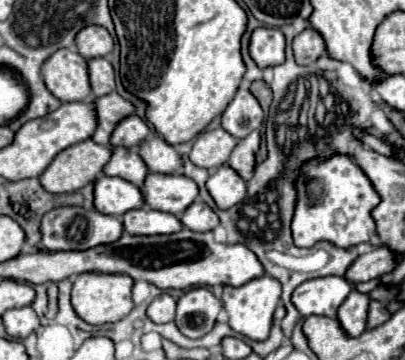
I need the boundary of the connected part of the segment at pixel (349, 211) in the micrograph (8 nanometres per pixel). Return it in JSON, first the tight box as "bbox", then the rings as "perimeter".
{"bbox":[292,154,380,248],"perimeter":[[[334,154],[328,160],[308,162],[300,170],[296,188],[298,204],[292,220],[292,238],[296,246],[308,248],[320,240],[330,240],[336,246],[348,248],[366,242],[368,234],[376,232],[370,212],[380,202],[380,196],[350,156]]]}

